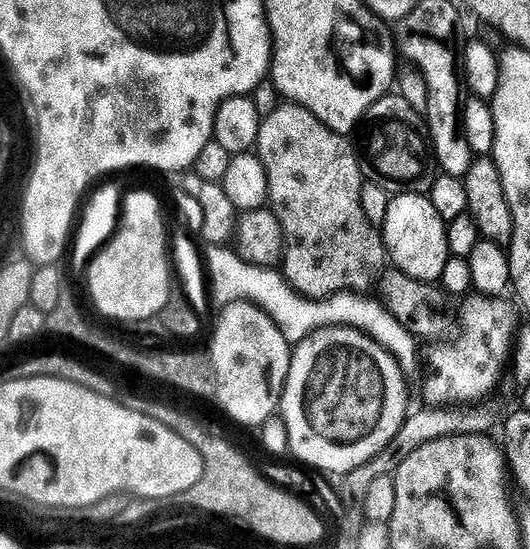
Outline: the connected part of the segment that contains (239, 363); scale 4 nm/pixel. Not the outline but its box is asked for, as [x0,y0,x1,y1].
[209,302,292,430]

